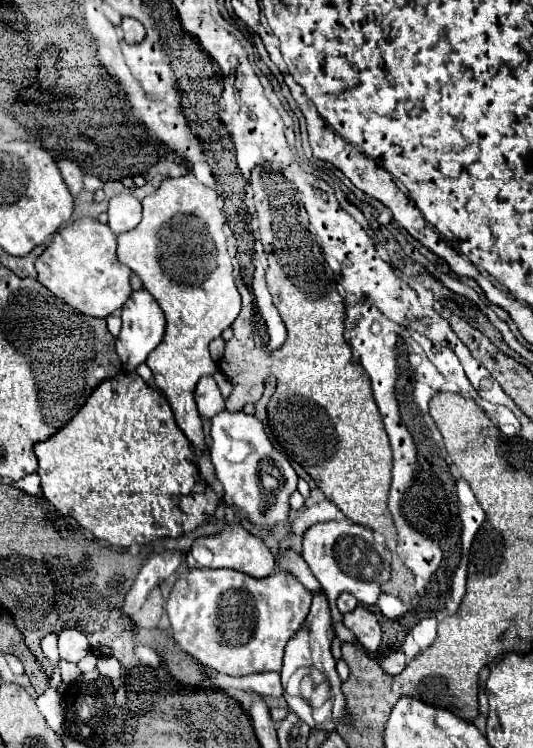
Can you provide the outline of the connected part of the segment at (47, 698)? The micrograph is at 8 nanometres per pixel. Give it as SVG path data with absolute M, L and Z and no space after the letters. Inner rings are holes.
M45 690L41 696L37 696L39 712L45 716L47 724L57 732L63 726L63 708L61 708L61 696L55 690Z

